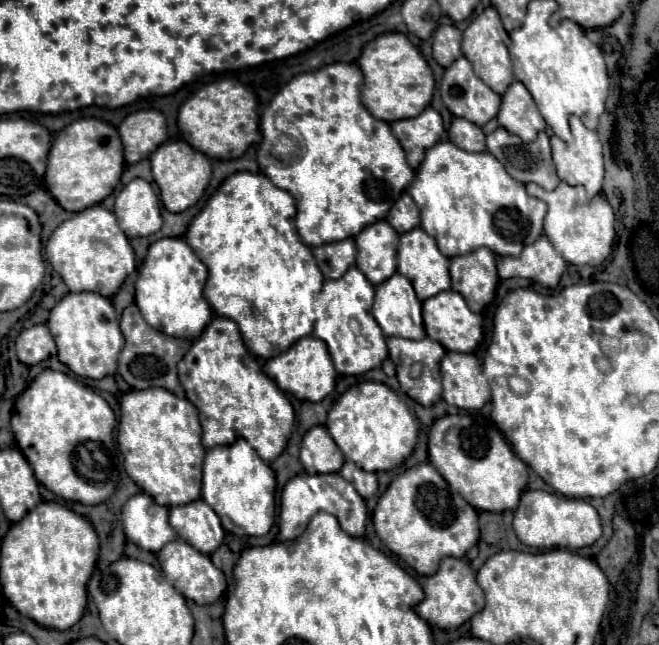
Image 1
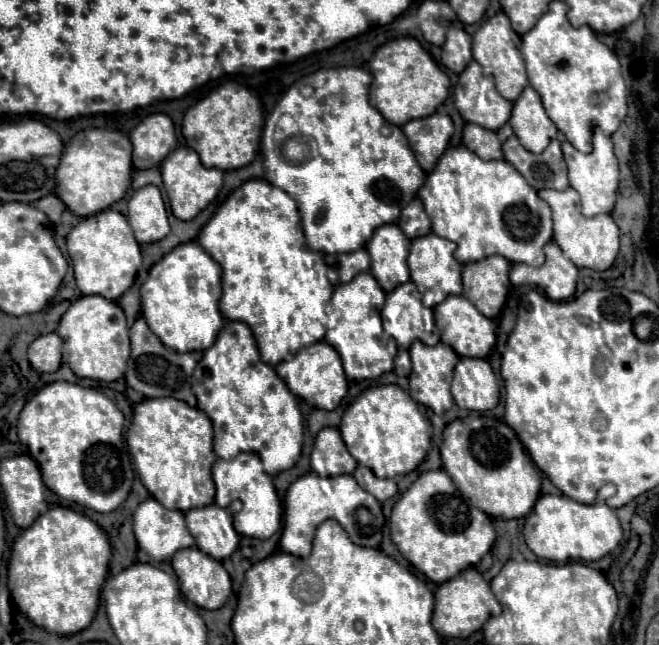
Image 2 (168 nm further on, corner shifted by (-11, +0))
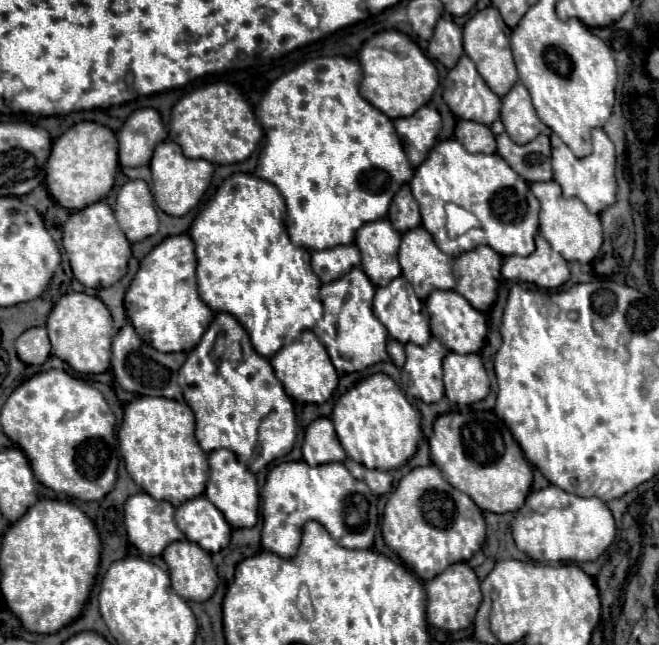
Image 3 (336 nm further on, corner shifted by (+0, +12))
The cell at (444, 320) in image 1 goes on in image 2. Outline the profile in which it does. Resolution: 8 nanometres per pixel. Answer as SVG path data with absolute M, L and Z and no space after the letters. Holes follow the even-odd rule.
M449 296L441 304L433 308L433 316L440 341L455 348L459 356L471 358L487 358L496 344L496 324L493 320L485 318L467 298L463 296Z

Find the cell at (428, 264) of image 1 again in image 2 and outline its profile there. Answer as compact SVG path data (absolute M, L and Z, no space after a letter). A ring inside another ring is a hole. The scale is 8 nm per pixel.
M427 234L427 236L415 238L413 244L411 244L411 252L409 252L409 258L407 258L411 280L415 282L415 286L419 288L419 292L423 292L423 304L427 304L429 308L437 306L447 296L463 292L461 264L453 256L455 248L457 248L455 242L439 238L435 234Z

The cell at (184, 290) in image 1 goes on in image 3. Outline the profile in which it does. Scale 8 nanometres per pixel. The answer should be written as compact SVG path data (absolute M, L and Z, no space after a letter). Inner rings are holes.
M188 234L168 236L142 258L140 270L126 292L124 308L138 336L148 340L152 348L160 348L160 352L190 352L196 346L214 312L198 296L196 252Z

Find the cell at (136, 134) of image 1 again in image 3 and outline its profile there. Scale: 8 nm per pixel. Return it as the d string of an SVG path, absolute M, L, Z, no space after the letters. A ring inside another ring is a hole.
M154 108L134 110L118 130L120 164L144 166L150 162L156 144L166 140L166 130L160 114Z

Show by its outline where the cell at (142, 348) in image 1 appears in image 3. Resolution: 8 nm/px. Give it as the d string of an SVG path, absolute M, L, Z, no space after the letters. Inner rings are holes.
M126 322L120 332L114 338L112 344L112 372L118 380L118 384L134 394L140 396L164 396L164 398L172 398L182 402L182 392L178 386L178 370L184 364L186 354L184 352L158 352L156 348L152 348L150 344L146 344L144 340L138 338L138 334L134 332L134 326L130 322Z

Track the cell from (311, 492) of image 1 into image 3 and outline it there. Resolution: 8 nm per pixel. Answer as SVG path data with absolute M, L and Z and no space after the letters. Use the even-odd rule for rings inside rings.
M304 460L282 462L274 466L262 488L262 548L276 552L282 558L292 558L300 544L302 526L308 520L318 520L330 536L344 548L370 548L378 526L376 494L356 480L342 462L308 466Z

